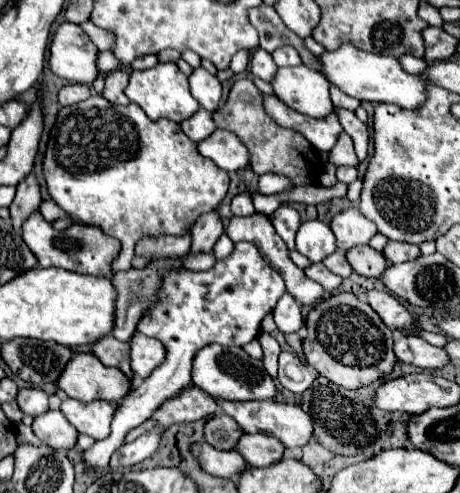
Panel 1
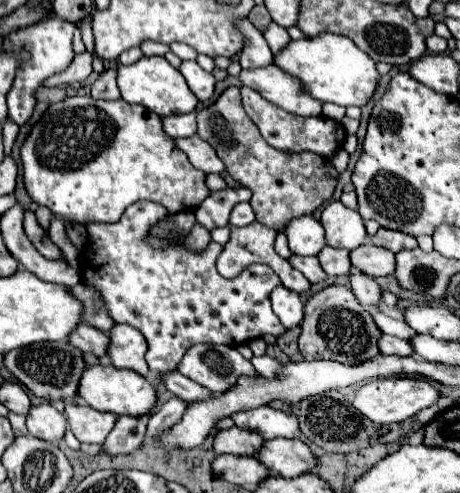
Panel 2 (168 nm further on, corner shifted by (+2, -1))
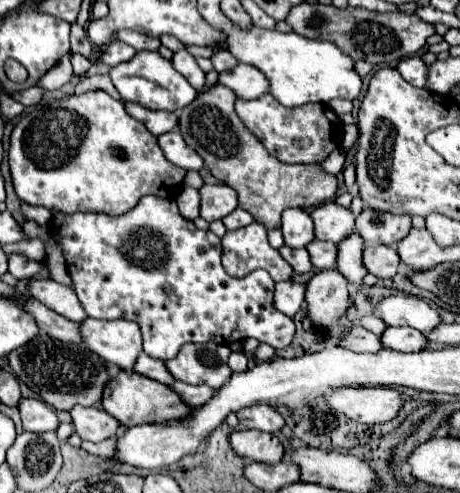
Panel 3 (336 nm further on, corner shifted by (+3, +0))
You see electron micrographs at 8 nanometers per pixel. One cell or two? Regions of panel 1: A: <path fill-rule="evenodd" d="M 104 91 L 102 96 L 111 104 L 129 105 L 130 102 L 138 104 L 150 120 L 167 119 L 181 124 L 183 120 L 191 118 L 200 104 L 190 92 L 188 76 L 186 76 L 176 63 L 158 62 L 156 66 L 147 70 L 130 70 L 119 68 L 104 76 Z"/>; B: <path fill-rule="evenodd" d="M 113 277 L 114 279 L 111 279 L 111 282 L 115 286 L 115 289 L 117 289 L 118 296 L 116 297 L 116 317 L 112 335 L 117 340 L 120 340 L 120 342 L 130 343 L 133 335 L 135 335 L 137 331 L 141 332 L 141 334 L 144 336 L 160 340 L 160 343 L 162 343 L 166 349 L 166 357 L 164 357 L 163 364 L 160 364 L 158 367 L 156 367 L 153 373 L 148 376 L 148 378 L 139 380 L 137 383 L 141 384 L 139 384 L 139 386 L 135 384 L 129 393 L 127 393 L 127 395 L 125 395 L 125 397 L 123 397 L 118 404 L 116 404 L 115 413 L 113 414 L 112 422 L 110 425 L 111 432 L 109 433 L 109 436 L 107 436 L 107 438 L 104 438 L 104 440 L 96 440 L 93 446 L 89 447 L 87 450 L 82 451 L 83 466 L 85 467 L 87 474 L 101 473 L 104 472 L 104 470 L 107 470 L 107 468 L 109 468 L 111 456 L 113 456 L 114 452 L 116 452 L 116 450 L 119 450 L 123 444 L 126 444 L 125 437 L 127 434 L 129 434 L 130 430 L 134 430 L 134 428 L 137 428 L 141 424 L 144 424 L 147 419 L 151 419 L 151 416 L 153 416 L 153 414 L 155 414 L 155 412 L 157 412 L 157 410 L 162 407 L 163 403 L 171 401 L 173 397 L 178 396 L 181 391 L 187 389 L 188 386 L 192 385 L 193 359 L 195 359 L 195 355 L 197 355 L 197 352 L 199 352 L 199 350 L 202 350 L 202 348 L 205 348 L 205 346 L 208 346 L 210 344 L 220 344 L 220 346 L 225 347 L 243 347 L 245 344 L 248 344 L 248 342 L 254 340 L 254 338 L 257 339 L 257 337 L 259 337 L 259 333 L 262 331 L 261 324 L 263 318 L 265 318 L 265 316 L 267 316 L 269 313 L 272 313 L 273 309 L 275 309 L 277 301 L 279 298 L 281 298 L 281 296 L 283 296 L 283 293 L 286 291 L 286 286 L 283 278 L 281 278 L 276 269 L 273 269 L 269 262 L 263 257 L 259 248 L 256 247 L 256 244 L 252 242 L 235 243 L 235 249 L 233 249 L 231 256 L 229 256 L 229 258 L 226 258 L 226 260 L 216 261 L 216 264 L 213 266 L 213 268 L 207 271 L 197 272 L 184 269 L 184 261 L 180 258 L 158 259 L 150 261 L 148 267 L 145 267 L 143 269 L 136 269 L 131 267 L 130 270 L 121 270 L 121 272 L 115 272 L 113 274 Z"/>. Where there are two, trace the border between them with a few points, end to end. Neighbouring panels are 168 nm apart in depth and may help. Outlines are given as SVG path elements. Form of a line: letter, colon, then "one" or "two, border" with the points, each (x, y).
A: two, border (131, 70), (124, 90), (124, 93), (131, 101)
B: two, border (183, 269), (171, 270), (163, 278), (158, 301), (139, 319), (136, 325), (138, 330)

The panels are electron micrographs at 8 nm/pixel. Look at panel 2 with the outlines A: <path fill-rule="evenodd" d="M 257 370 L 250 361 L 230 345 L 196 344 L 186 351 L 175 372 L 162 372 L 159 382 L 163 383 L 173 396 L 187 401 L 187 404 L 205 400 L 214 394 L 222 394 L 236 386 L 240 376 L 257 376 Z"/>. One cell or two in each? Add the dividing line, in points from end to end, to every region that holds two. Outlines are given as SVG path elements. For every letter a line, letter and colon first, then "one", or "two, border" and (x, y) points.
A: two, border (176, 370), (195, 380), (214, 393)

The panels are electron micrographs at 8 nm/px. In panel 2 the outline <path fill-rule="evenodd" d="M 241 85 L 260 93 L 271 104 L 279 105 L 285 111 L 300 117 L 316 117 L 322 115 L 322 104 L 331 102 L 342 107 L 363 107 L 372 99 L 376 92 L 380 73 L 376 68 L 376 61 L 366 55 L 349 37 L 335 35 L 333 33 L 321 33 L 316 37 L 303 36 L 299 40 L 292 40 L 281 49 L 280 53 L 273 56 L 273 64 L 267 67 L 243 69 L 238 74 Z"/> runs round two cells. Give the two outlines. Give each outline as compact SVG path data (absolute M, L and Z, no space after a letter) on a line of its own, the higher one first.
M321 33L316 37L303 36L299 40L290 41L284 49L281 49L280 53L274 54L273 64L291 75L291 77L294 77L300 83L302 92L308 93L313 99L320 101L322 104L331 102L336 105L342 105L342 107L349 107L350 105L363 107L372 99L380 80L376 61L373 61L369 55L361 51L349 37L333 33Z
M277 65L243 69L238 74L241 85L260 93L271 104L300 117L322 115L322 103L302 92L300 83Z

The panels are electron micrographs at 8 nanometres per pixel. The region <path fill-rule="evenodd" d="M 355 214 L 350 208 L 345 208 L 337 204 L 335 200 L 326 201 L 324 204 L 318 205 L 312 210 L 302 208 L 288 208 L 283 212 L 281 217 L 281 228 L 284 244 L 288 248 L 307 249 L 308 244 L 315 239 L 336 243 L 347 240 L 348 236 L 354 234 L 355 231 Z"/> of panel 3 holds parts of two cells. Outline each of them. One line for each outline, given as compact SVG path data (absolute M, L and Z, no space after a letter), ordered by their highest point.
M335 200L326 201L310 210L314 223L316 239L336 243L347 240L355 231L355 214L350 208L337 204Z
M288 208L281 217L281 228L284 244L288 248L307 249L316 239L314 223L310 210L302 208Z

